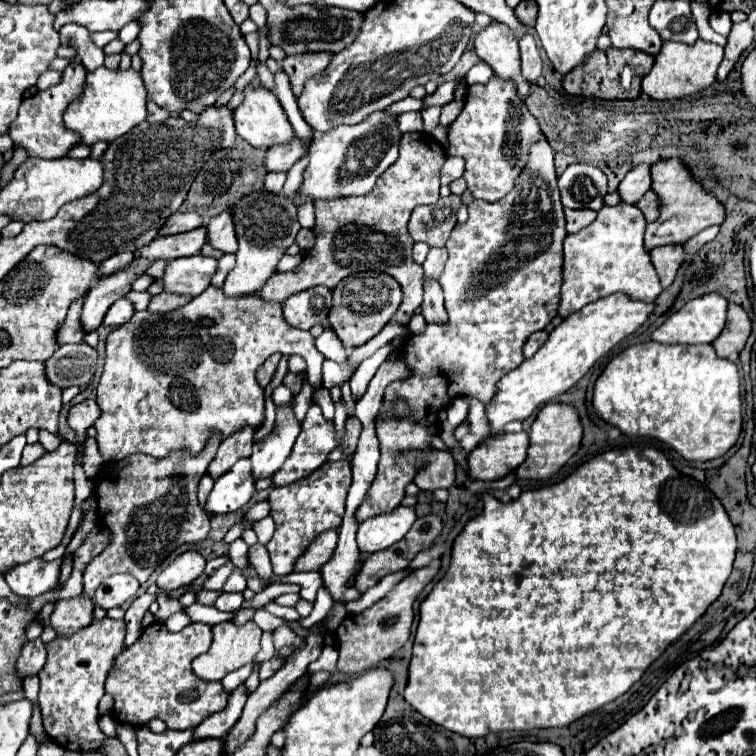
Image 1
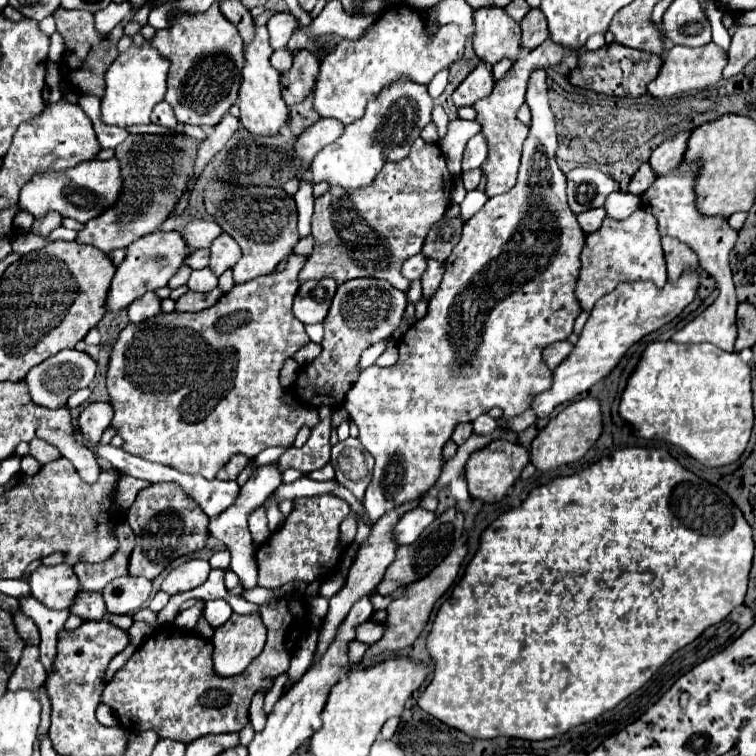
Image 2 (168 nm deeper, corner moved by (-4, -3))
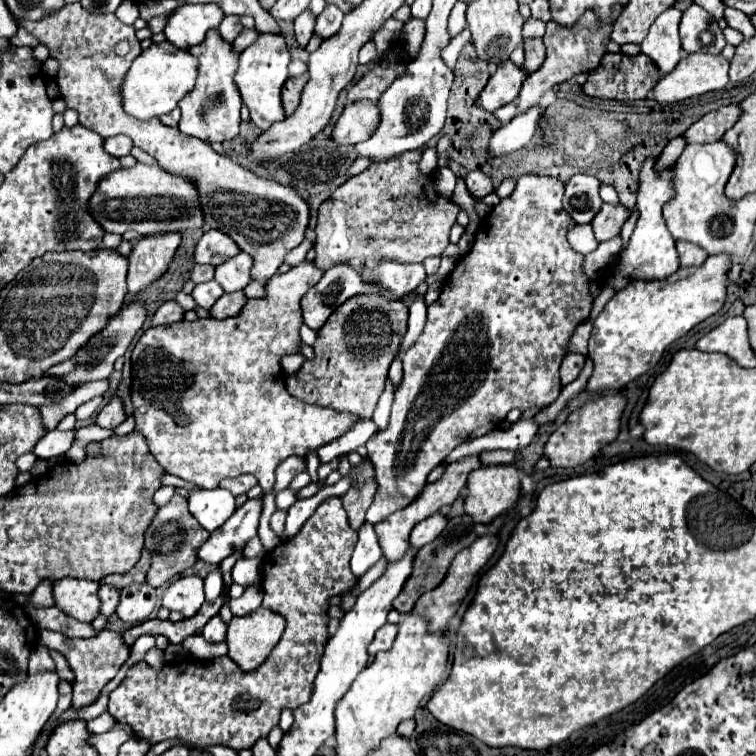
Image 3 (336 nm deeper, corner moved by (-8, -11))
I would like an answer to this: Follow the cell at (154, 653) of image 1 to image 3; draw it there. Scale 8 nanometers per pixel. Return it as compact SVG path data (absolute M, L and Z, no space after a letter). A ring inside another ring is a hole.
M330 497L318 505L314 515L304 523L298 535L292 539L284 539L274 551L266 553L262 565L262 591L264 591L264 607L274 609L284 615L286 631L278 643L278 647L268 655L268 659L254 671L240 671L230 657L216 657L210 667L198 661L182 661L166 665L162 671L148 667L144 661L134 663L124 681L110 693L108 713L122 723L128 723L134 729L136 737L146 741L160 743L166 739L184 739L188 745L226 745L236 751L252 749L258 739L266 739L268 731L278 725L282 709L296 709L300 703L306 703L308 695L312 695L312 679L316 679L316 671L320 671L320 655L324 653L324 643L328 643L328 607L330 597L350 593L360 577L350 571L350 557L358 539L358 531L354 531L348 523L348 515L342 507L340 497Z

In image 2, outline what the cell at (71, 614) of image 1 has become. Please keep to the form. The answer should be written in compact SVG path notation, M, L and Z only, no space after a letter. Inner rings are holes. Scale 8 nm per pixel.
M80 591L76 595L76 603L70 607L70 613L80 617L82 621L100 621L106 615L102 593Z

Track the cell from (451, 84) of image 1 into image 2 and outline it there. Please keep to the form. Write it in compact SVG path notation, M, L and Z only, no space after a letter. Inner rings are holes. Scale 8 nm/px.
M480 63L470 75L468 79L464 79L464 83L460 83L460 87L452 93L452 101L456 103L456 107L466 107L476 103L478 99L486 97L492 93L494 87L494 79L492 79L492 71Z

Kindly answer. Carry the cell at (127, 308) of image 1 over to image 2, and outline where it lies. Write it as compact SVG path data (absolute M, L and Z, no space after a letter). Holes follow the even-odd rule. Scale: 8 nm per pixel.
M146 293L140 299L136 299L128 307L128 319L130 323L142 323L144 319L160 313L160 299L154 293Z

